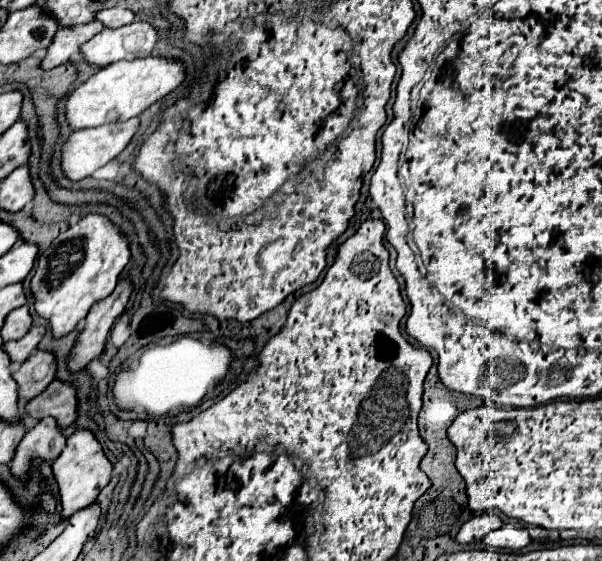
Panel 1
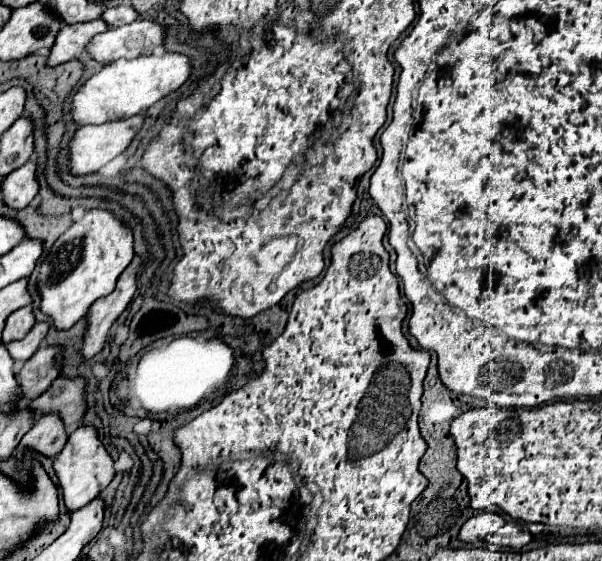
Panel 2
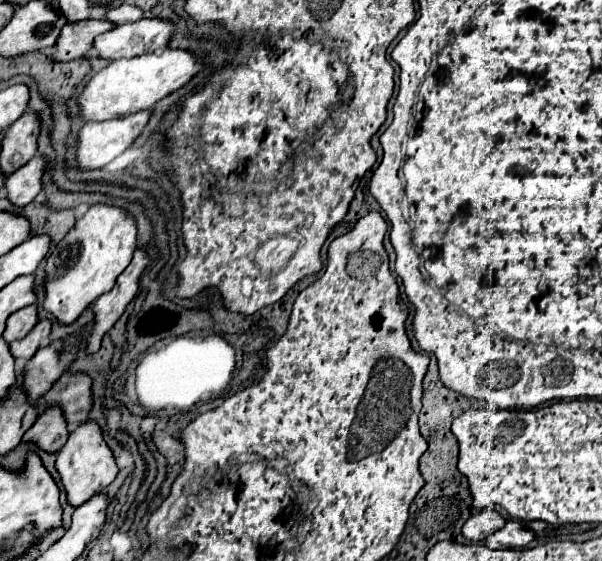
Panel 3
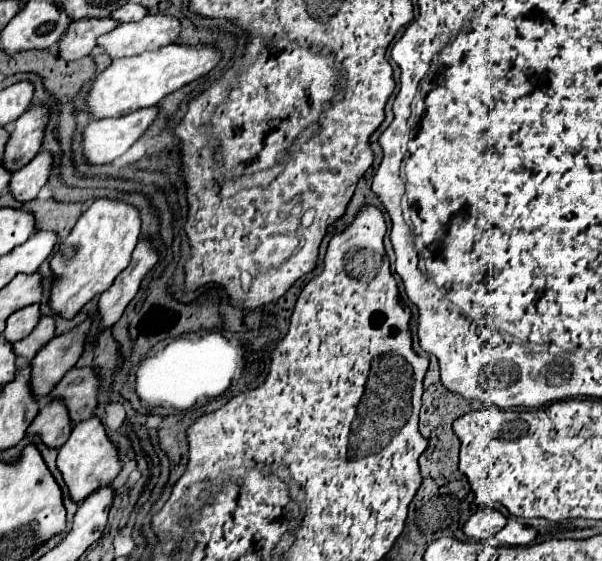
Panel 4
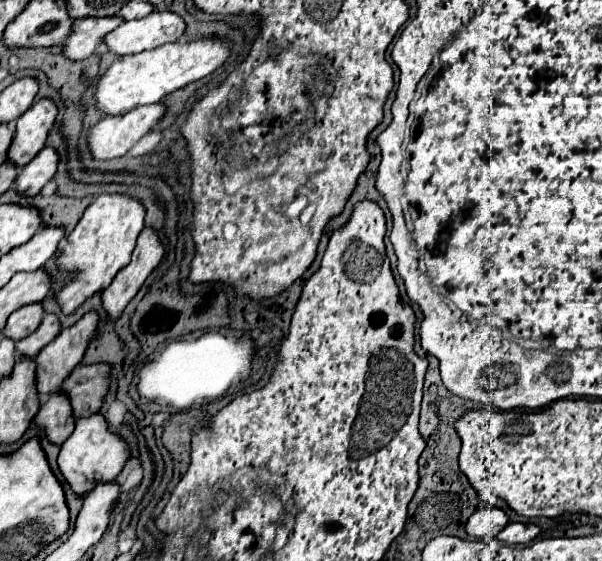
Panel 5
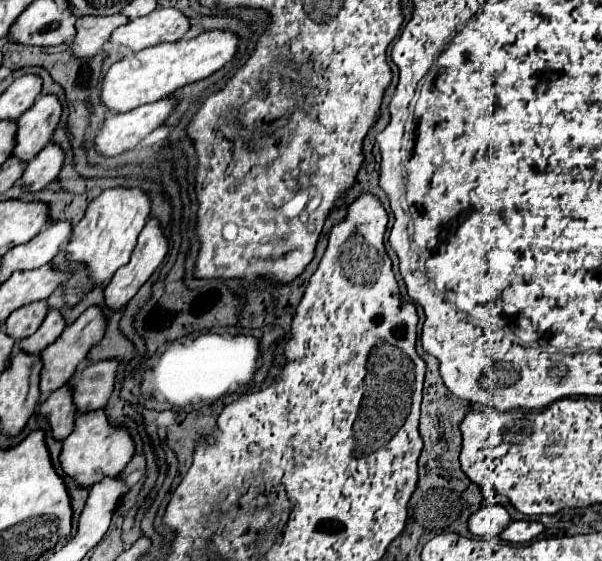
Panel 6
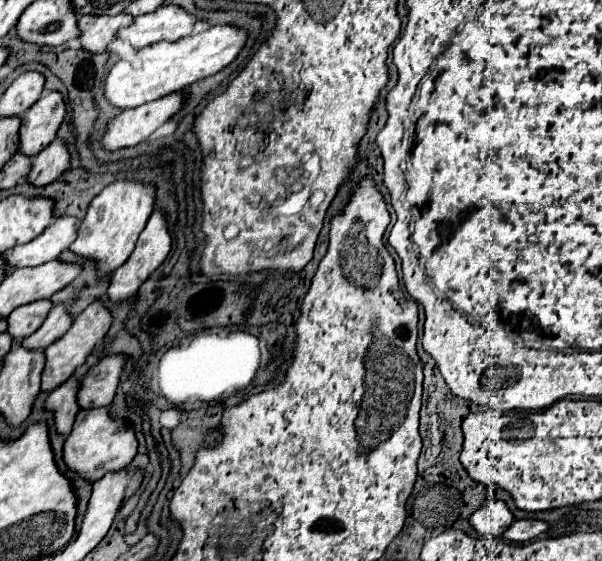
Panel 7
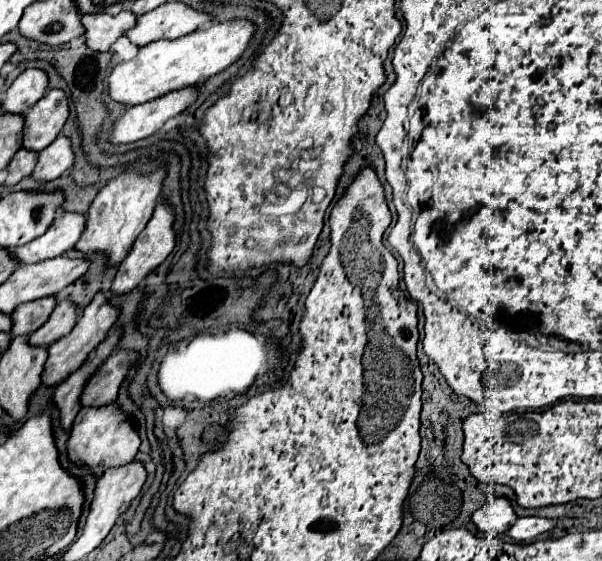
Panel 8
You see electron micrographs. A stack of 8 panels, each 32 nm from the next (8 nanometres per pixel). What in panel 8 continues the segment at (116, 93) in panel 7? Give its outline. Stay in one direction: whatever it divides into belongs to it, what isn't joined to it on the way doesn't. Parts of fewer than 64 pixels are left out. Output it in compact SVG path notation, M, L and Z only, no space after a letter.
M234 18L226 22L214 22L210 28L194 30L192 34L178 40L160 40L142 46L136 58L128 62L120 62L112 70L108 78L110 98L128 106L136 106L152 98L160 98L172 90L192 86L196 82L204 82L210 76L232 66L250 46L254 32L256 32L256 24L252 20Z

